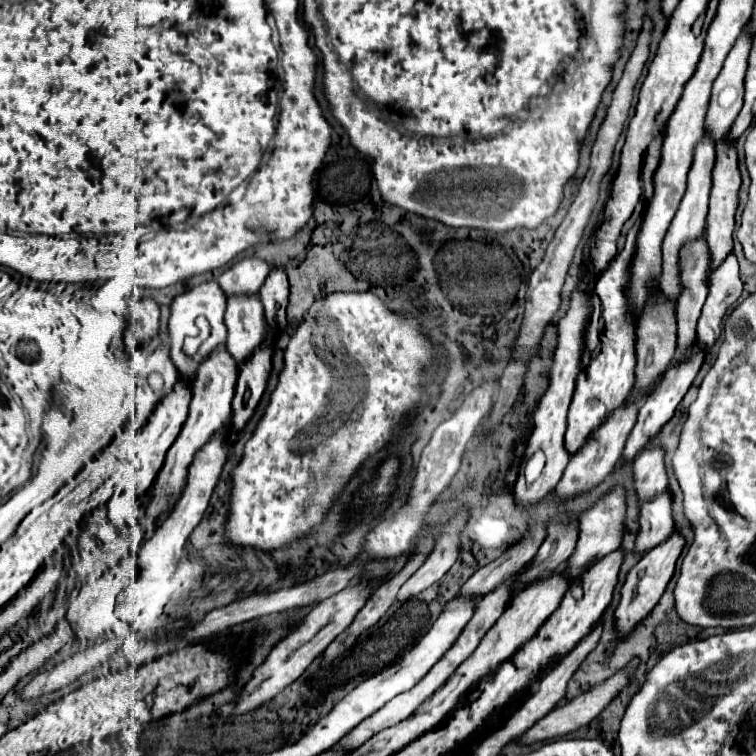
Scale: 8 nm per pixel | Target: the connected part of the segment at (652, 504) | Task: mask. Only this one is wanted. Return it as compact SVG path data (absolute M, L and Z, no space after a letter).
M665 489L661 495L655 495L651 501L645 501L641 505L639 513L639 535L635 549L637 551L649 551L657 543L669 537L673 531L673 499L669 489Z

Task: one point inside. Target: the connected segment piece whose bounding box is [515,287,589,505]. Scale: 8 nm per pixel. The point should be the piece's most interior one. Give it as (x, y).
(550, 422)

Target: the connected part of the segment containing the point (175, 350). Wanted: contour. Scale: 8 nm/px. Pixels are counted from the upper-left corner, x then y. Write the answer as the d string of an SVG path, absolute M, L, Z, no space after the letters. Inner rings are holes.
M217 281L199 283L199 285L195 285L193 289L187 289L185 293L181 293L181 295L177 295L177 297L173 299L173 303L171 303L171 317L169 317L171 359L173 359L173 363L175 363L175 367L177 367L177 371L179 371L181 377L193 377L195 371L197 371L197 365L199 365L199 363L197 363L199 357L207 355L209 351L213 351L213 349L217 349L219 345L225 343L225 335L227 335L227 329L225 329L225 325L223 325L225 299L227 299L227 297L225 297L225 293L221 291L221 287L219 287ZM199 315L203 315L203 317L209 321L209 325L211 325L211 335L209 335L209 339L197 349L197 353L195 353L193 357L189 357L189 355L183 353L183 339L185 339L187 335L197 335L195 319L197 319Z

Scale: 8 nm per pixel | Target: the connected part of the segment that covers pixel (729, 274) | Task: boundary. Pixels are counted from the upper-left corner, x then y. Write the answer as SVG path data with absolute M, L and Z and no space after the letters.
M729 253L727 259L709 275L709 295L701 309L697 337L705 349L721 335L721 321L727 309L739 299L743 283L739 279L739 263L735 253Z

